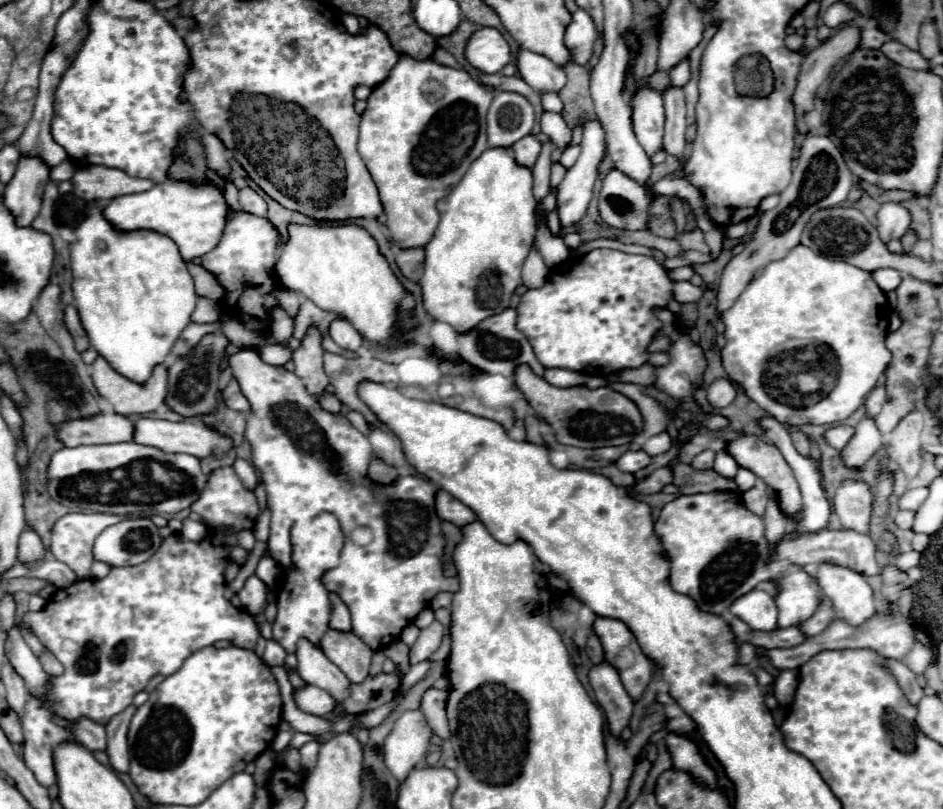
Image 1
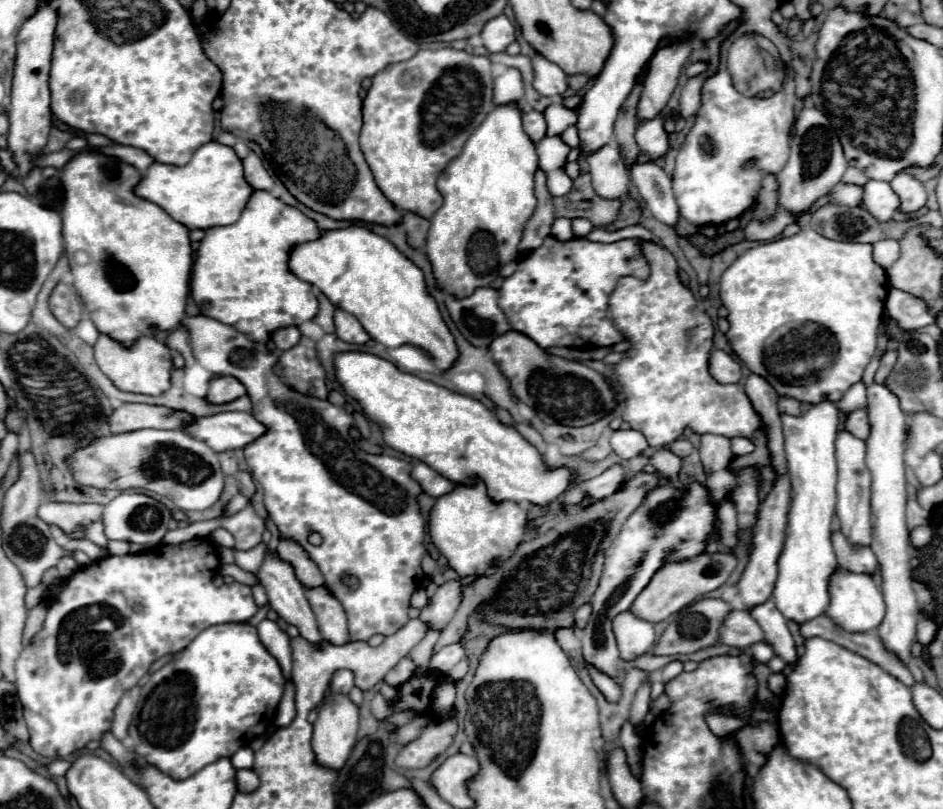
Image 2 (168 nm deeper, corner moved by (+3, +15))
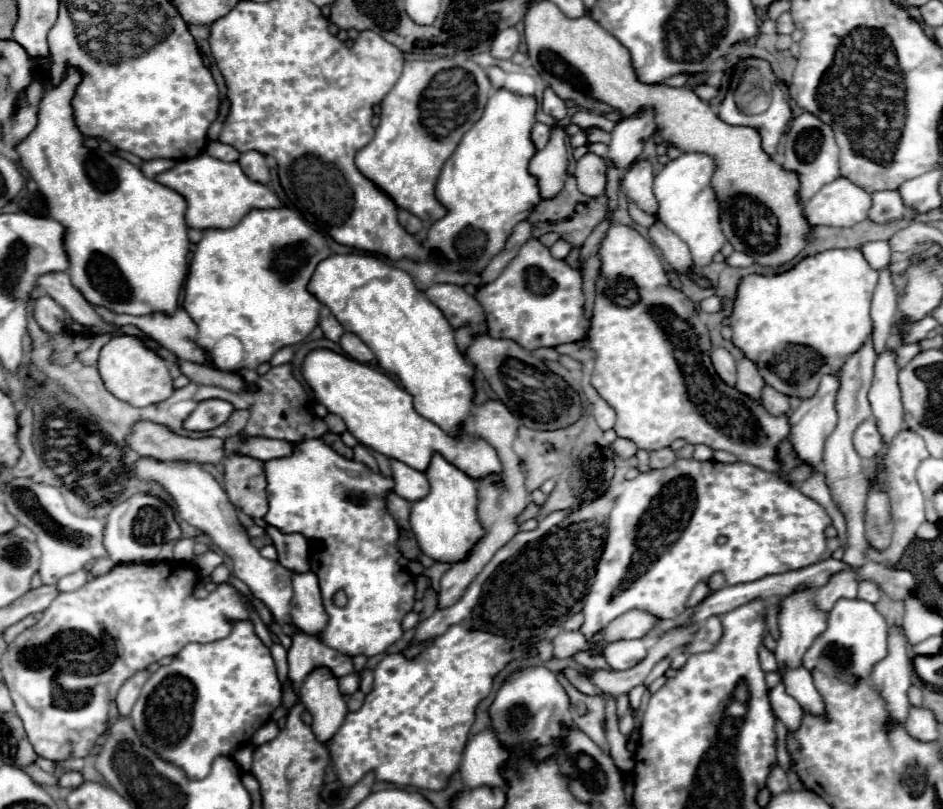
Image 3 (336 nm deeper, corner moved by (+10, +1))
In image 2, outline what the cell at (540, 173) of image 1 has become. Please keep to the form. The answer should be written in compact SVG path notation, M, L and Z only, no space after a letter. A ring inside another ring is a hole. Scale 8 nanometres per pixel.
M537 171L535 175L535 195L537 195L537 207L525 225L525 231L519 243L519 253L537 249L537 245L541 245L541 241L551 233L551 225L555 221L551 195L547 191L545 177L541 177L541 171Z

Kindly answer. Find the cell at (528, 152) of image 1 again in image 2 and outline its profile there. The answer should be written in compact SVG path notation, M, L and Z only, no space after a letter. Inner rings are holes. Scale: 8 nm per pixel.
M529 111L523 115L523 129L525 133L529 133L529 137L533 137L533 141L541 141L541 137L545 137L547 133L547 123L543 113L539 111Z

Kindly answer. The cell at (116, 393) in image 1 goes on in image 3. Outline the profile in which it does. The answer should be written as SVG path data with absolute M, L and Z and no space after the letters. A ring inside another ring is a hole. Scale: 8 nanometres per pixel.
M132 335L124 337L112 337L102 349L98 359L98 371L104 381L104 387L118 397L120 401L126 401L134 407L148 407L152 403L160 403L168 399L174 393L172 377L168 373L166 361L160 359L156 353L146 349L142 341Z

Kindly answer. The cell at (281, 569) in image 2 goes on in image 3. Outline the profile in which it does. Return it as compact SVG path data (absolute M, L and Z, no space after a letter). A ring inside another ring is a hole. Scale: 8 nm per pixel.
M140 457L138 461L132 463L132 469L134 469L136 479L144 479L144 481L152 481L160 485L166 491L168 503L172 503L174 511L186 523L206 533L214 541L214 545L218 545L232 559L232 573L250 587L256 599L260 599L268 607L276 623L292 625L292 619L290 619L290 599L294 595L290 587L292 571L282 567L278 561L270 561L260 555L260 551L250 543L250 537L246 535L244 527L238 523L236 509L230 503L228 495L218 485L218 481L208 471L204 471L200 463Z

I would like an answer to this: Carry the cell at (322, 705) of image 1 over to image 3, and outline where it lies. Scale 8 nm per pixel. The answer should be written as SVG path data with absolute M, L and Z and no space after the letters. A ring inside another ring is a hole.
M354 673L354 675L346 675L346 677L342 677L340 681L338 681L338 685L340 685L340 691L342 691L342 695L352 695L356 689L358 689L358 675Z

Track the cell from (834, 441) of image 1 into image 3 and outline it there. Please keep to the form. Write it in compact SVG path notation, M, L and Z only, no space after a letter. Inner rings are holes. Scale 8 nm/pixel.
M872 419L864 421L856 433L854 433L854 447L858 451L860 457L876 457L880 453L880 449L884 447L882 437L876 429L876 423Z

